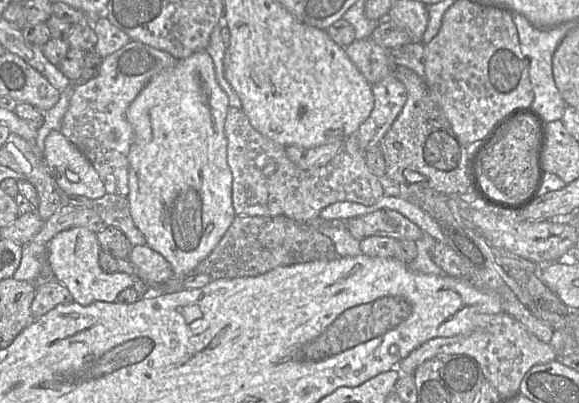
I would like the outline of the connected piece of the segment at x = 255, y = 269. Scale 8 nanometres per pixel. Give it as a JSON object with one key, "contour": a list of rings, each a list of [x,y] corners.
{"contour":[[[284,215],[235,216],[214,249],[198,263],[191,273],[203,273],[216,279],[252,277],[279,266],[289,266],[316,260],[341,257],[334,243],[317,231],[311,223],[298,223]]]}

